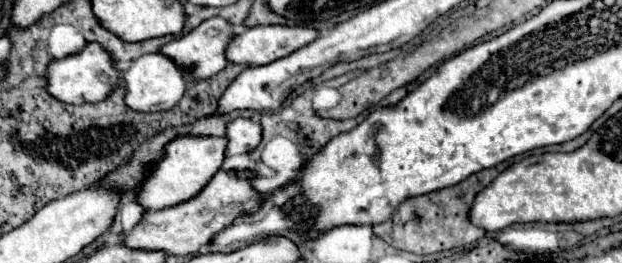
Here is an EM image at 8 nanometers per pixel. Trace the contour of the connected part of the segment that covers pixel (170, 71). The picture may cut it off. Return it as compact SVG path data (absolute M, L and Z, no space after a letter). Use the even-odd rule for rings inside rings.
M151 53L135 59L131 69L123 73L123 79L127 83L125 103L135 111L145 111L145 113L173 109L187 91L187 71L179 67L173 59L165 57L163 53Z

